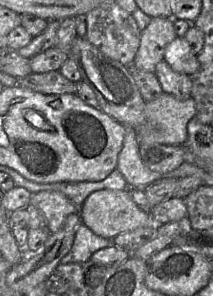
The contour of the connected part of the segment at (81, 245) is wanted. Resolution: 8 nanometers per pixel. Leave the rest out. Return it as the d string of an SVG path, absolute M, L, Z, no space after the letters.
M80 219L73 246L70 252L62 258L61 263L87 262L96 251L108 247L111 244L112 242L110 239L94 234Z

